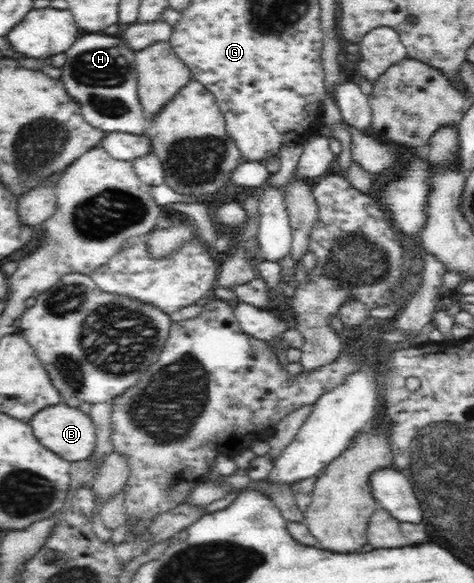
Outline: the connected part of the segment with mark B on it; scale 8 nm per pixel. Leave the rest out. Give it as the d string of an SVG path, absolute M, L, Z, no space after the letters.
M57 404L57 406L37 412L37 416L33 416L33 420L31 420L31 426L33 426L37 440L45 448L72 464L89 459L96 448L96 430L92 418L65 404Z

